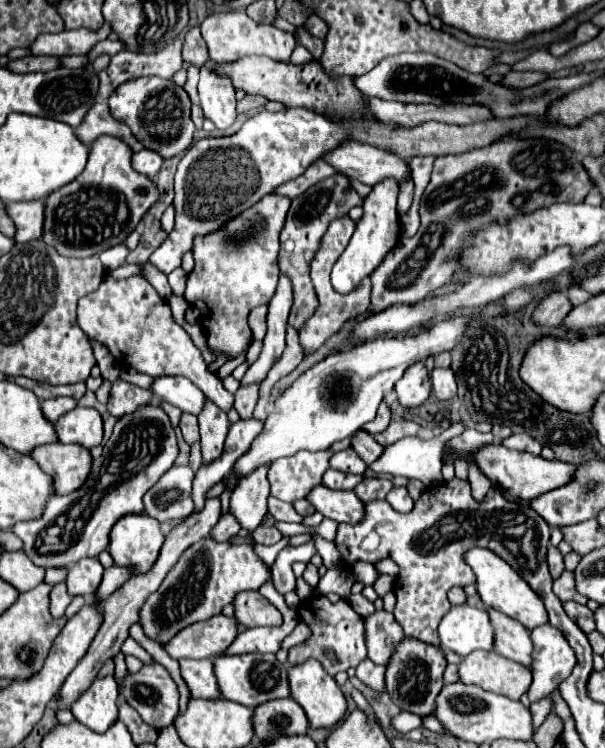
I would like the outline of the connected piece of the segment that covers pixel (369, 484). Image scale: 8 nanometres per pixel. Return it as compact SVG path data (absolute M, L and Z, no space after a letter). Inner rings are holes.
M364 478L356 488L356 496L366 504L370 500L382 500L392 490L392 482L386 478Z

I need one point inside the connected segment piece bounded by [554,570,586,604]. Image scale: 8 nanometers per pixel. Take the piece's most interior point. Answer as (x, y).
(564, 586)

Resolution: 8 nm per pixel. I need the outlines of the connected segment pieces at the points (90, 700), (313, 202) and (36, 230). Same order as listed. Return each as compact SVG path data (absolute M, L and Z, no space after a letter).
M112 676L96 678L74 704L72 714L94 732L106 732L118 720L118 686Z
M340 172L314 184L310 190L306 190L304 194L300 194L298 198L292 200L286 224L280 234L282 246L280 246L278 264L280 264L280 270L292 278L292 284L294 284L294 306L292 306L288 322L296 330L300 330L318 308L318 296L316 296L316 290L308 276L308 262L312 260L312 254L316 252L316 246L320 244L320 238L324 236L328 222L348 214L348 210L352 206L360 206L360 204L362 204L362 198L354 192L354 188L350 188L350 178Z
M36 200L36 202L10 202L6 206L8 216L16 224L16 240L18 242L28 242L34 238L40 238L44 232L44 212L46 212L46 202Z

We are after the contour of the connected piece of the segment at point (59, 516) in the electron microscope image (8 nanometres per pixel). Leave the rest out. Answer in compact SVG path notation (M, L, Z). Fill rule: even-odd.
M144 404L136 412L124 414L122 418L116 420L114 432L104 446L102 458L94 460L94 464L92 464L92 478L88 476L88 482L80 490L66 494L66 496L54 494L52 498L48 498L40 518L16 522L12 526L12 532L24 542L24 552L38 566L46 566L46 568L70 566L82 558L98 556L108 546L108 534L110 534L112 526L118 522L118 518L122 518L124 514L142 512L142 508L144 508L142 496L174 464L176 456L178 456L178 442L176 442L176 432L170 424L168 414L162 410L160 404Z

